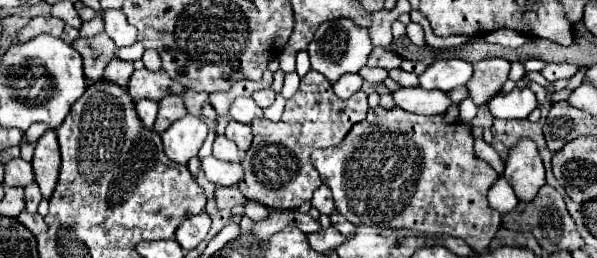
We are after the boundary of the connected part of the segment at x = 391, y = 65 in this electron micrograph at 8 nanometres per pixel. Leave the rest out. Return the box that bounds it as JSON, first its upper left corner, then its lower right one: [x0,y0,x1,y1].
[367,47,403,71]

